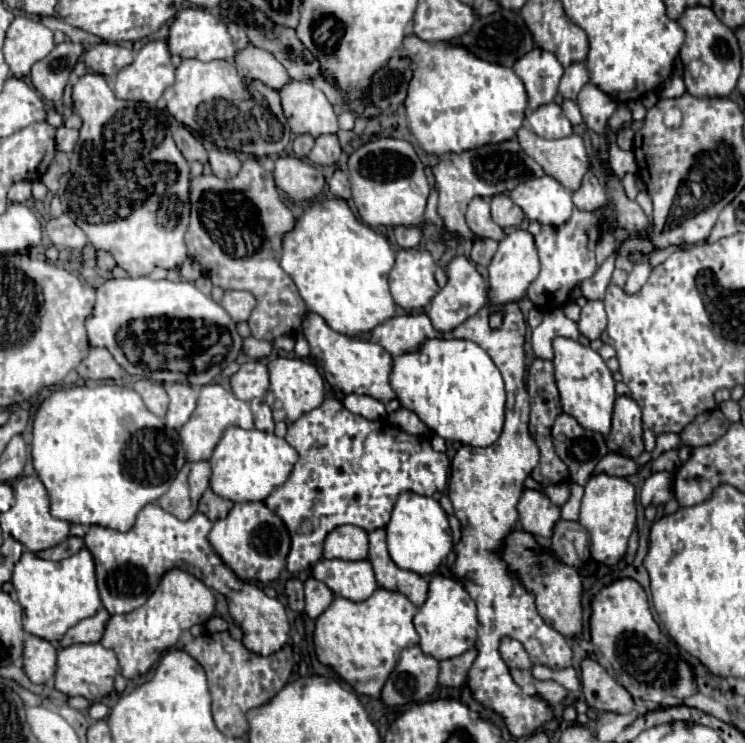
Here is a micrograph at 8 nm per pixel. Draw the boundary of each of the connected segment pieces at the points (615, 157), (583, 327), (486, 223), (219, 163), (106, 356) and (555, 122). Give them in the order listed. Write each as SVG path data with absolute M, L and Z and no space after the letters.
M615 132L609 134L609 140L611 140L611 144L609 144L609 166L611 166L611 170L613 170L619 178L623 178L627 172L635 174L635 172L637 172L635 156L633 156L631 152L625 152L625 150L621 150L621 148L617 146L617 142L615 142Z
M589 300L583 308L581 308L581 318L579 318L579 332L583 336L587 336L589 340L595 340L601 336L601 332L607 326L607 316L605 316L605 308L603 302L599 300Z
M475 196L471 202L469 202L469 208L467 208L467 214L465 214L465 220L467 220L467 226L471 228L471 232L479 238L491 238L491 240L503 240L503 230L491 220L491 214L489 214L489 200L485 198L479 198Z
M209 150L209 164L211 164L211 170L217 178L223 178L227 180L229 176L235 176L241 168L241 160L233 154L233 152L223 152L223 150Z
M91 348L89 356L77 366L77 374L83 380L123 380L123 368L107 348Z
M555 102L543 104L535 112L527 114L527 126L541 138L565 138L573 134L571 122Z

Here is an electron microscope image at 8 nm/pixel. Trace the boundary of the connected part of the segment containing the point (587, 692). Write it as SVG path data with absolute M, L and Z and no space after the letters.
M591 658L581 660L581 690L587 704L595 710L629 714L633 710L633 698L629 692L607 674L601 664Z

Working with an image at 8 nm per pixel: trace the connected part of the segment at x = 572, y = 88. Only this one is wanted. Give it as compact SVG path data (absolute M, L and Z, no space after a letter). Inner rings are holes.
M573 62L565 68L565 74L559 82L559 92L563 98L575 100L577 92L589 82L589 76L585 72L585 64L583 62Z

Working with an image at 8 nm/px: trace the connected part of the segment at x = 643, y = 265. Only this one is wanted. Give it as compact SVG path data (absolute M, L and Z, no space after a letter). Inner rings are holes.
M639 262L639 264L635 264L635 266L633 266L633 272L631 272L629 278L627 278L627 284L623 286L623 290L625 290L627 294L635 294L635 292L639 292L641 286L647 282L649 272L651 272L651 266L649 266L647 262Z

